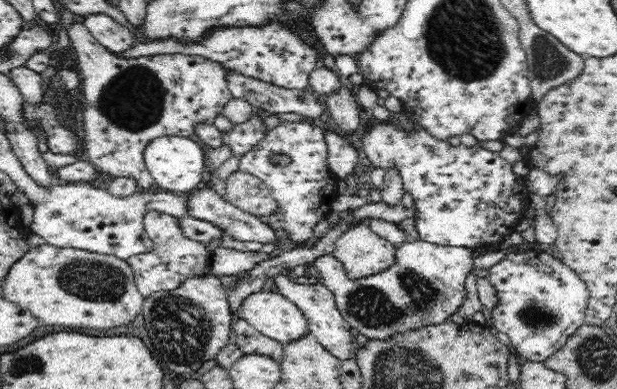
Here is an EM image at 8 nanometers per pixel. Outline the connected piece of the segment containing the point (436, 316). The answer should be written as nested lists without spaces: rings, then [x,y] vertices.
[[[416,240],[413,243],[409,241],[403,243],[396,249],[394,265],[368,277],[348,277],[342,262],[333,255],[319,257],[311,267],[316,277],[323,279],[323,284],[334,294],[339,312],[355,335],[366,336],[370,341],[390,341],[394,335],[420,331],[428,325],[442,325],[452,321],[451,317],[459,312],[467,299],[464,284],[472,269],[472,254],[473,250],[466,248]]]

